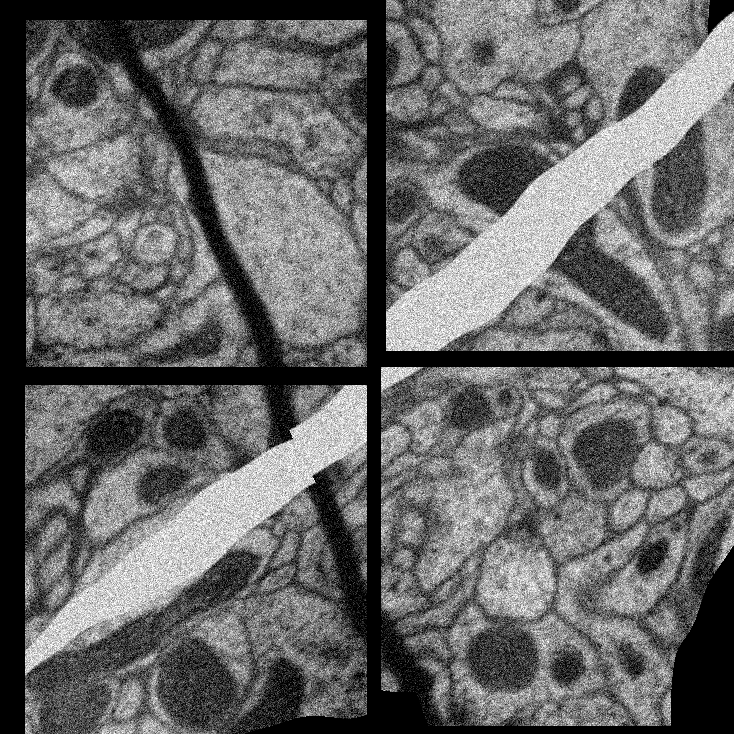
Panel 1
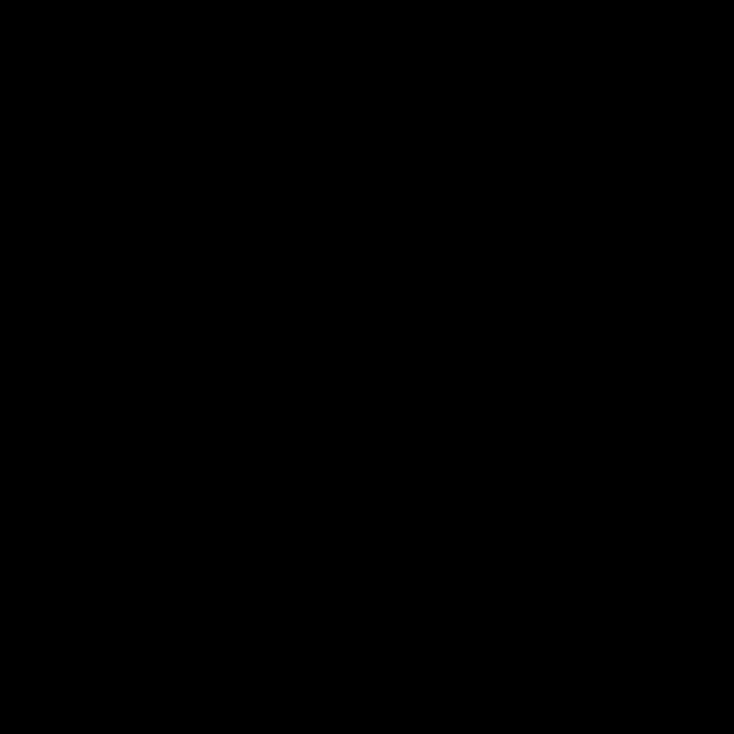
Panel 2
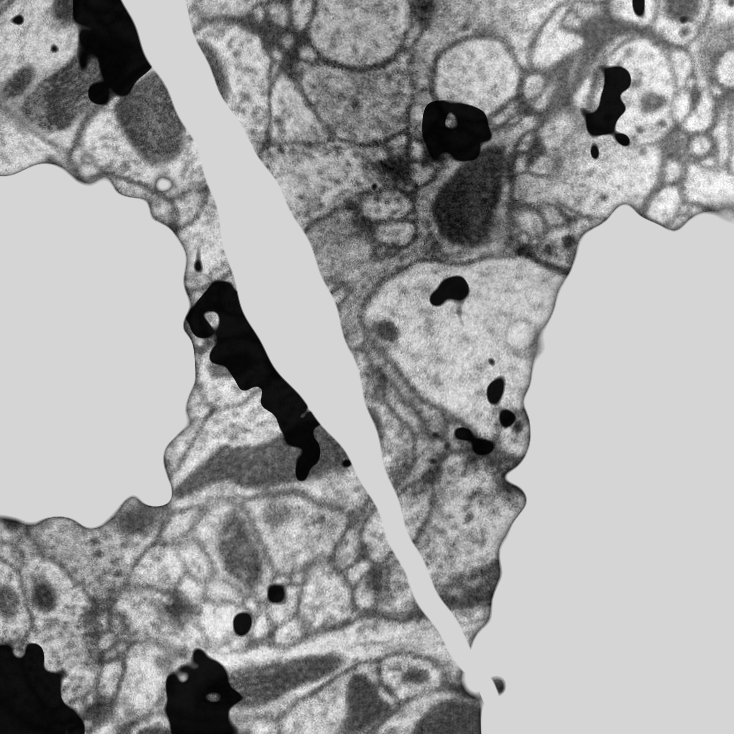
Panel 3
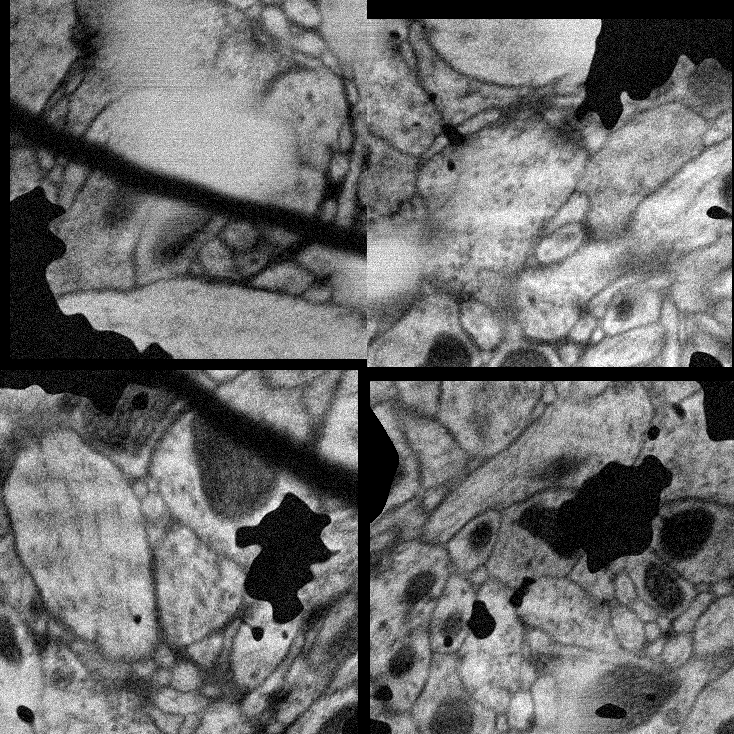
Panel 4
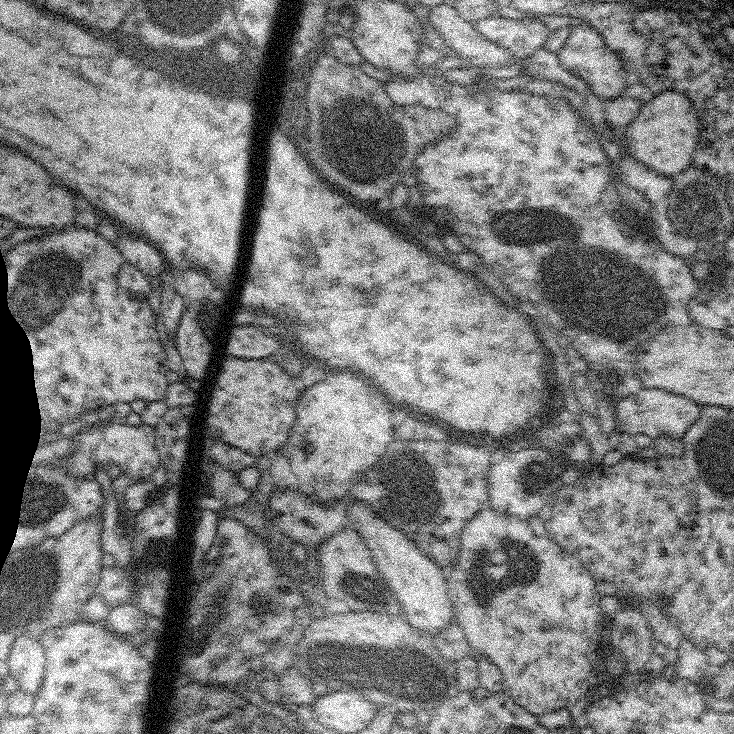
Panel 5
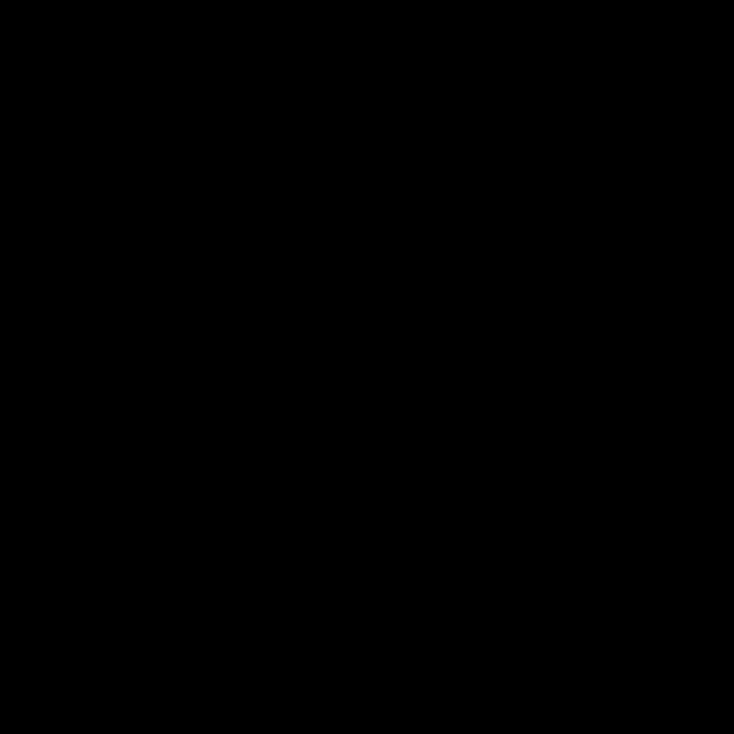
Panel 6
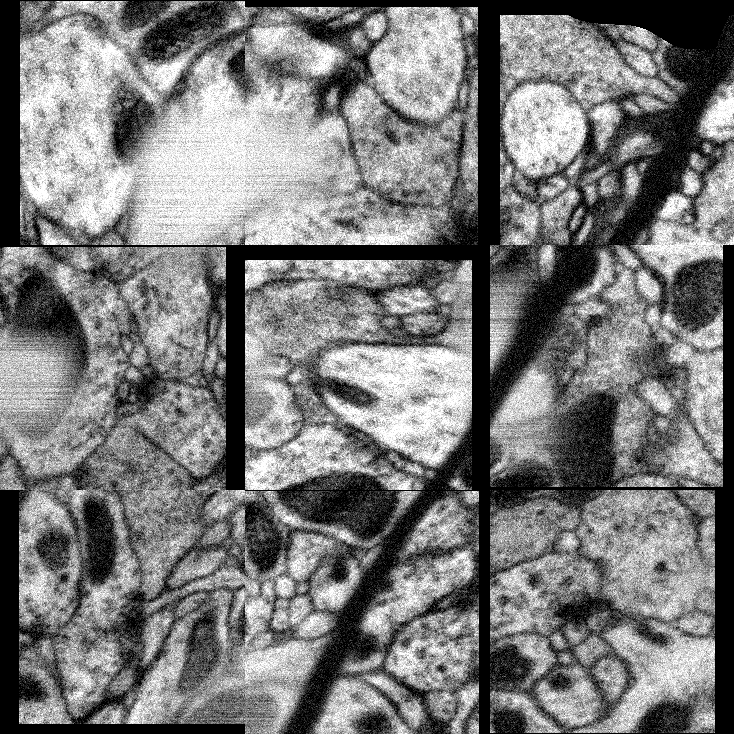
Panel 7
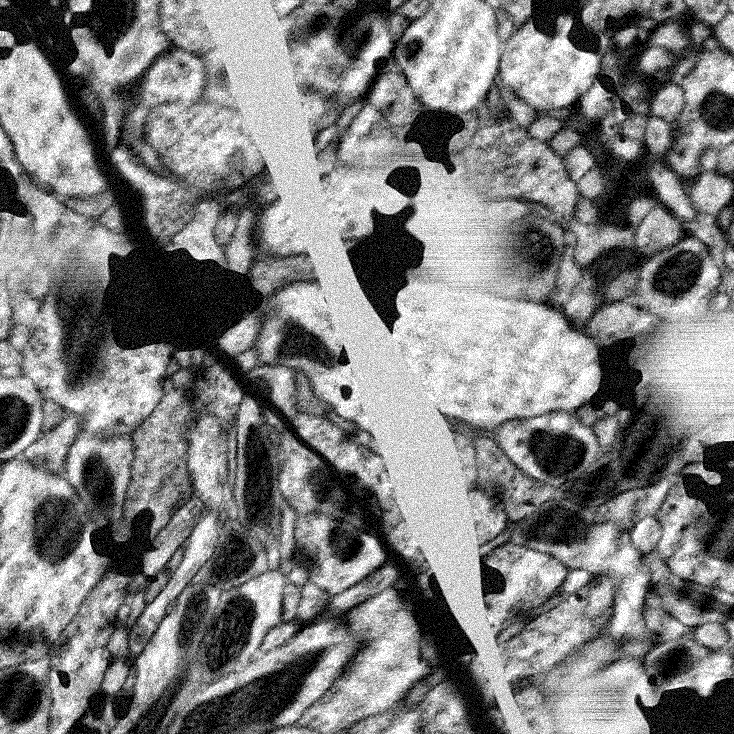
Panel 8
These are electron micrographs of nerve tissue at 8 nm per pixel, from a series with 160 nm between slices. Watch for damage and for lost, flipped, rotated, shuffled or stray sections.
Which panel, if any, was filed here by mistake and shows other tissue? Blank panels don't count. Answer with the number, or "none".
5

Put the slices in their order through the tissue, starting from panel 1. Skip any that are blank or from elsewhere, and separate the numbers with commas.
1, 8, 7, 3, 4

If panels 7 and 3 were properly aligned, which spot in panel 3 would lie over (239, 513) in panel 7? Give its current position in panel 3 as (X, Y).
(176, 521)

